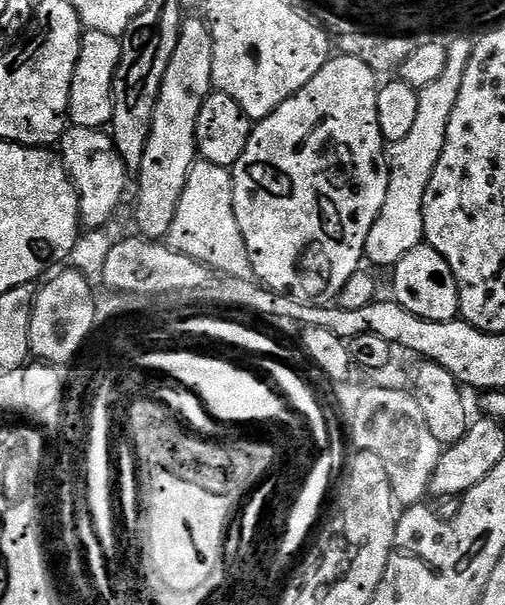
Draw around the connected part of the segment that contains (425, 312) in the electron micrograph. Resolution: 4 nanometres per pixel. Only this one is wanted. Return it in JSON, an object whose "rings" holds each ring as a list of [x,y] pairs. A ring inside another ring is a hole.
{"rings":[[[425,241],[417,245],[417,249],[409,249],[401,261],[393,268],[395,276],[391,279],[391,291],[395,302],[409,313],[415,314],[425,321],[453,322],[459,319],[459,294],[457,293],[457,277],[453,277],[453,269],[449,269],[449,261],[437,253]]]}

